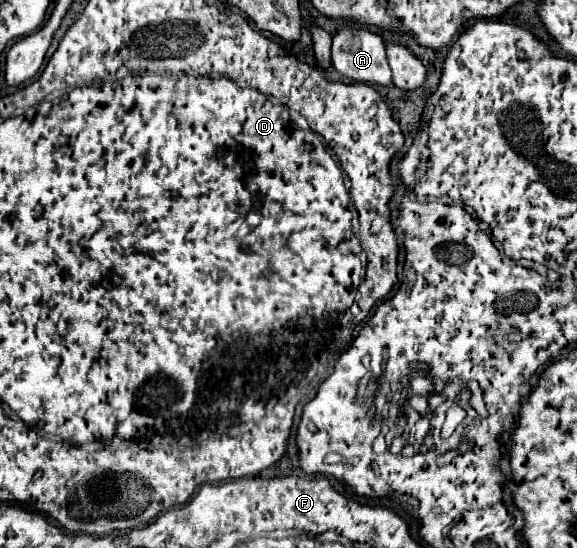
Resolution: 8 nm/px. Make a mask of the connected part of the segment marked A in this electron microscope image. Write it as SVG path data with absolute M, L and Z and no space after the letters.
M343 28L333 36L333 66L335 70L345 76L351 82L365 82L365 84L381 84L381 86L391 86L393 78L391 78L391 68L387 64L387 56L385 56L385 44L383 40L361 28Z

